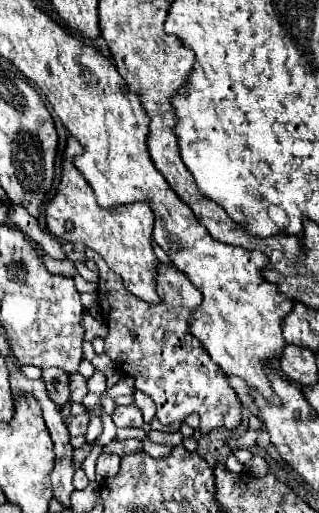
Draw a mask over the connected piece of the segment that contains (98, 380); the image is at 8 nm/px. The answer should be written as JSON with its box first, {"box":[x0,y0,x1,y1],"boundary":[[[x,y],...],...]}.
{"box":[87,371,107,393],"boundary":[[[95,371],[89,379],[87,379],[87,389],[93,393],[103,393],[107,389],[105,385],[105,375],[101,371]]]}

